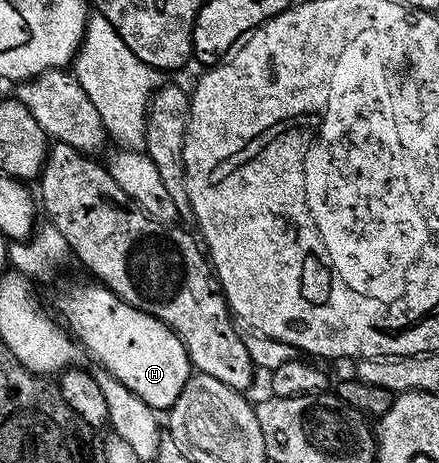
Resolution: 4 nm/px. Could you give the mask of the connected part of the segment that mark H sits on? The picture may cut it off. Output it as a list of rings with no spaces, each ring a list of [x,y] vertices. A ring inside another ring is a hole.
[[[96,282],[88,283],[92,284],[68,288],[57,298],[56,304],[64,315],[63,323],[85,353],[118,378],[122,386],[134,390],[142,402],[157,410],[171,408],[194,372],[186,346],[158,318],[122,302],[109,288]]]

